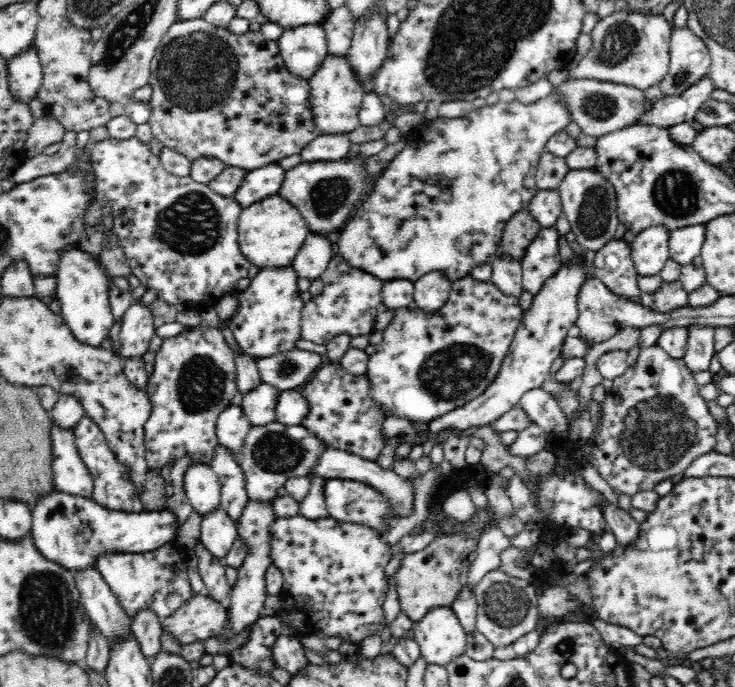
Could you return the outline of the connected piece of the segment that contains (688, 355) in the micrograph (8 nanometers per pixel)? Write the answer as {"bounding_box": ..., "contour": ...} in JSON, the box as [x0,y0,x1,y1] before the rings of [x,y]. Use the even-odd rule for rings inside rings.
{"bounding_box":[683,323,715,372],"contour":[[[694,323],[688,325],[687,349],[683,356],[688,368],[695,372],[708,370],[710,360],[715,355],[714,352],[714,325],[700,325]]]}

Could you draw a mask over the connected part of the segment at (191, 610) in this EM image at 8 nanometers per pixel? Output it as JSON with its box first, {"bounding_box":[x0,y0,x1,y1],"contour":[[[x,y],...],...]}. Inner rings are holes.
{"bounding_box":[160,594,228,645],"contour":[[[196,594],[189,604],[171,616],[160,619],[163,633],[180,645],[202,643],[222,632],[228,620],[226,603],[218,603],[206,594]]]}

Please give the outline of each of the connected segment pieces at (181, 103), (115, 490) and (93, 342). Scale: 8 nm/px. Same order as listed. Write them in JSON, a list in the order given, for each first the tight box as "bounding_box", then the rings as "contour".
[{"bounding_box":[148,18,320,173],"contour":[[[201,18],[188,20],[188,22],[175,22],[168,29],[156,50],[151,62],[151,74],[149,83],[152,85],[152,98],[149,103],[152,105],[152,114],[148,122],[152,126],[152,133],[164,146],[172,148],[191,162],[209,157],[224,163],[226,167],[240,168],[248,173],[255,169],[277,164],[278,160],[282,158],[299,155],[304,147],[320,136],[318,129],[314,127],[314,123],[311,121],[311,106],[308,100],[311,86],[308,80],[302,80],[299,76],[294,76],[288,72],[276,41],[268,40],[260,31],[248,31],[240,35],[233,34],[225,28],[216,28]]]},{"bounding_box":[73,416,144,513],"contour":[[[84,416],[80,420],[80,424],[76,424],[73,435],[79,455],[90,471],[94,483],[92,499],[98,504],[104,505],[104,508],[127,513],[144,512],[144,503],[142,503],[142,497],[140,497],[143,489],[136,491],[136,483],[132,481],[132,475],[130,475],[130,467],[120,463],[114,451],[107,445],[107,440],[98,425],[92,422],[89,416]]]},{"bounding_box":[55,244,115,347],"contour":[[[72,244],[62,254],[59,272],[56,276],[55,298],[59,302],[59,315],[64,324],[68,325],[71,333],[82,344],[100,347],[109,337],[115,318],[108,305],[108,273],[104,266],[94,262],[89,255],[79,249],[78,244]]]}]

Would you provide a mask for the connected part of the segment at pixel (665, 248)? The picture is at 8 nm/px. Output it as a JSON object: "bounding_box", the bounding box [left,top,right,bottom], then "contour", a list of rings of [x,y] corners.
{"bounding_box":[631,226,669,277],"contour":[[[661,226],[646,228],[636,235],[631,256],[640,277],[657,276],[669,260],[669,234]]]}

